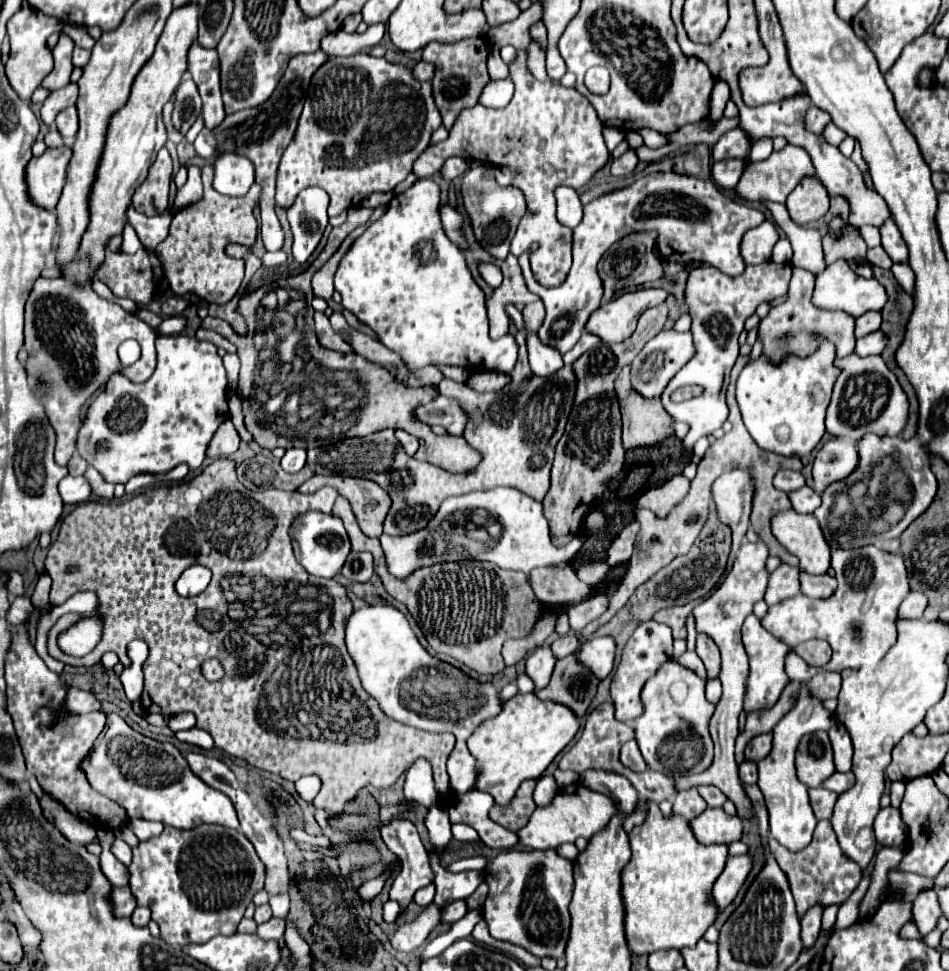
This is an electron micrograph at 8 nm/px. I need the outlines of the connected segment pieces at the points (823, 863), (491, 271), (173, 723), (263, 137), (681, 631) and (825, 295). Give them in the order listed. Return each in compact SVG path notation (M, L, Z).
M819 821L813 841L809 843L809 847L801 849L801 851L789 851L787 847L781 847L773 837L769 839L769 849L775 855L779 867L785 871L793 897L797 901L797 913L799 917L813 905L819 903L823 907L827 905L841 905L849 899L849 895L855 891L855 887L861 881L861 869L857 867L857 863L853 863L839 847L835 831L831 827L829 821Z
M481 263L481 265L479 265L479 271L481 271L481 277L483 277L493 289L497 289L497 287L501 285L501 279L503 279L503 277L501 277L501 269L499 269L497 265L493 265L493 263L491 263L491 265Z
M181 713L169 719L169 727L171 731L179 731L179 729L189 729L195 725L195 715L193 713Z
M323 51L309 53L309 55L295 55L289 61L289 67L285 75L281 77L277 89L273 91L271 99L265 101L259 107L253 109L243 109L233 115L225 115L223 123L215 127L215 155L221 155L225 151L233 151L235 155L245 155L253 167L255 167L255 183L261 185L261 199L259 207L261 214L261 237L265 243L267 251L277 251L283 247L283 230L275 213L275 175L277 175L277 165L281 159L281 153L285 147L291 143L295 129L297 129L297 119L301 115L305 95L309 89L309 81L313 71L317 71L323 63L327 61L327 55Z
M699 598L695 601L683 605L683 607L671 607L671 609L661 609L653 615L653 619L657 623L665 623L673 629L673 637L675 639L685 639L687 631L685 631L685 617L691 613L691 609L696 607L704 598Z
M837 259L815 279L813 305L819 309L825 309L825 311L845 311L851 317L859 317L869 309L881 311L885 301L887 301L887 293L885 293L883 285L877 279L863 279L863 277L855 275L855 271L851 271L851 267L845 259Z

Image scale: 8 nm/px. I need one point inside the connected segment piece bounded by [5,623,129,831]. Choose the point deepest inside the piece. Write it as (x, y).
(53, 754)

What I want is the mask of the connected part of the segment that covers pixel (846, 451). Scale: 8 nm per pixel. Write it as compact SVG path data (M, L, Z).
M829 439L815 455L813 461L813 481L815 481L815 491L821 493L829 483L845 479L853 469L857 467L857 445L853 439Z

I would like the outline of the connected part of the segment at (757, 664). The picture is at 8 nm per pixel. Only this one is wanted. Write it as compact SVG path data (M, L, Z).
M749 615L745 619L741 635L743 635L743 645L745 645L745 651L747 651L747 657L749 657L749 679L747 679L747 693L745 693L745 711L771 707L779 699L781 689L789 681L789 677L783 671L783 663L785 663L785 655L789 653L789 647L785 643L781 643L779 639L775 639L769 631L765 631L761 621L755 615Z

